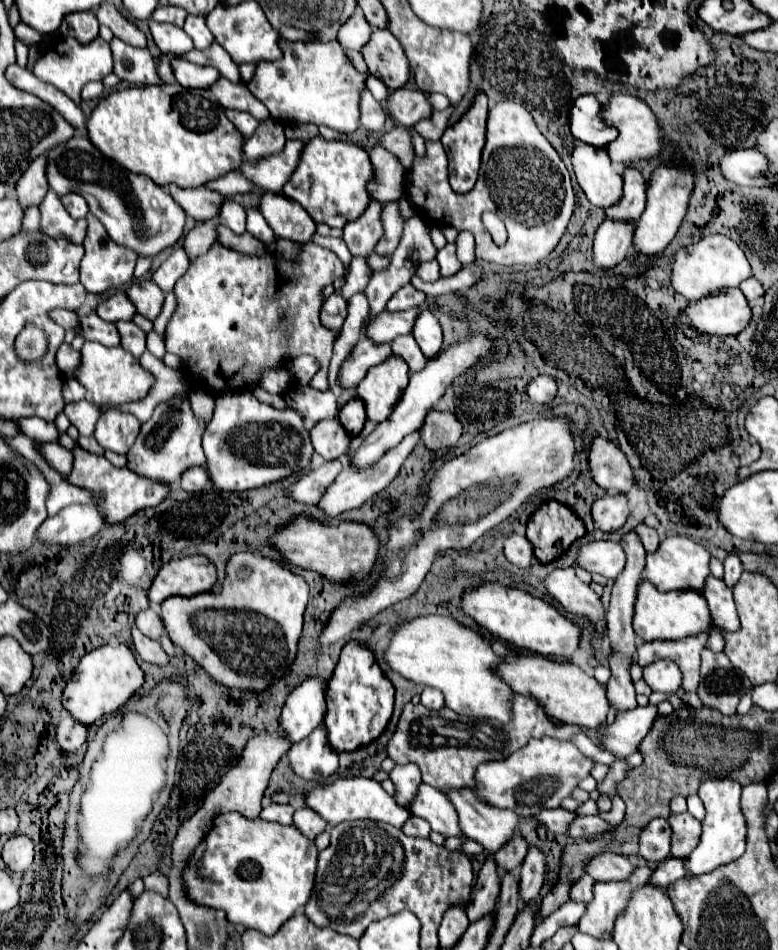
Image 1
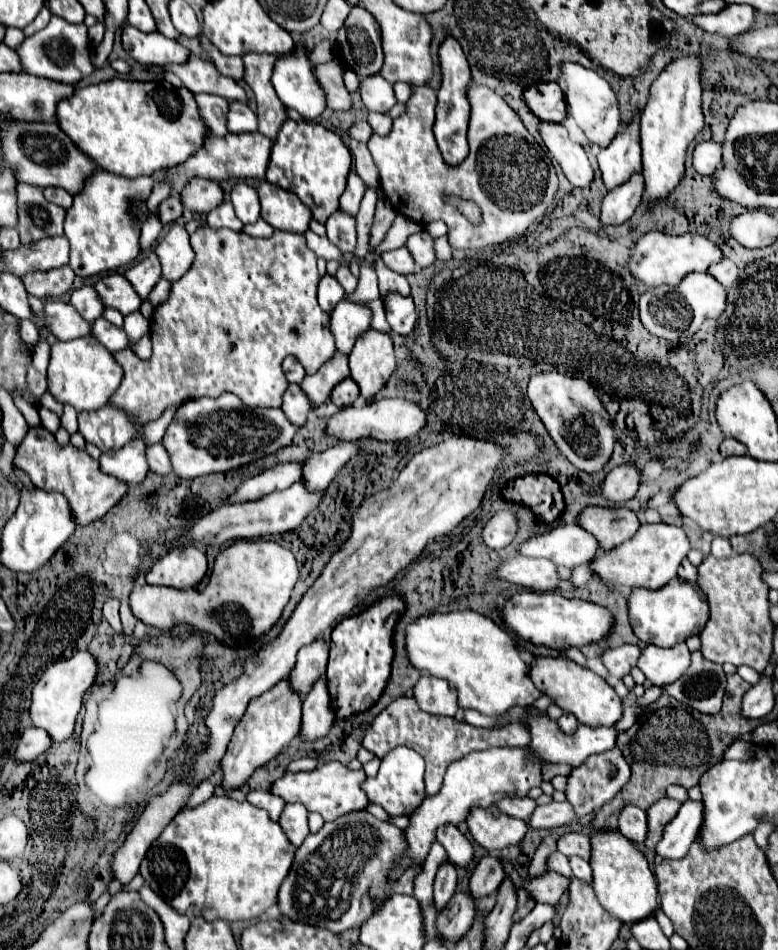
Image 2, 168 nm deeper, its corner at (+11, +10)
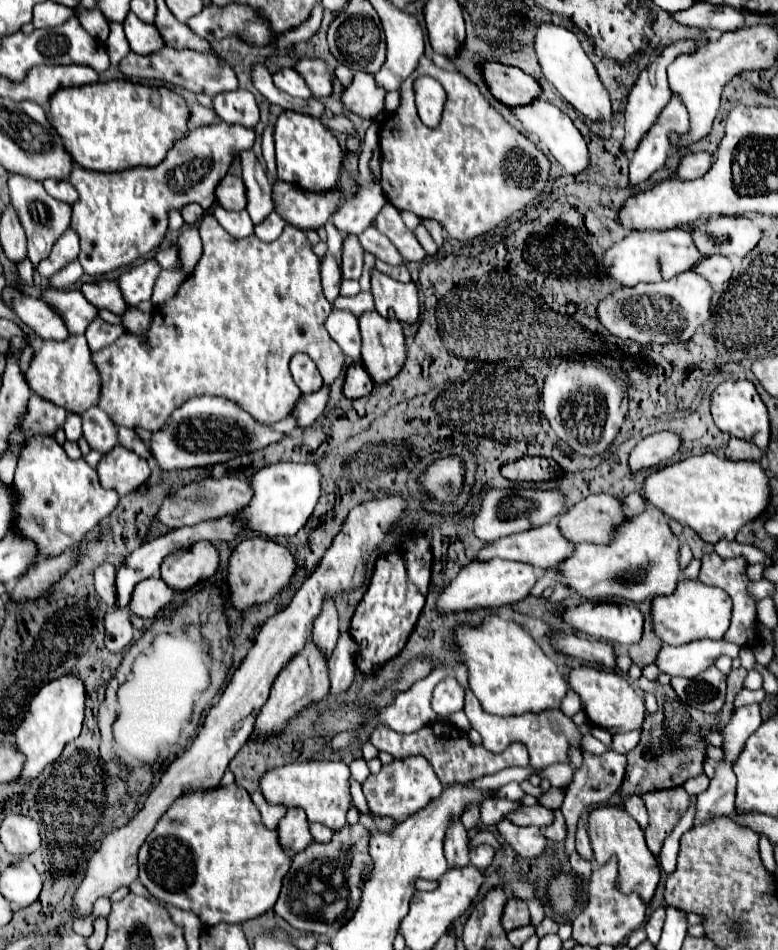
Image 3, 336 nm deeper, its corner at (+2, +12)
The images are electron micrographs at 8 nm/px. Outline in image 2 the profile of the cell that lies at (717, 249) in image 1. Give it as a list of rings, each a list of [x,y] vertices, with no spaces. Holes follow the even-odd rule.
[[[647,232],[635,242],[633,254],[629,258],[629,272],[637,282],[643,282],[649,288],[661,284],[675,286],[675,282],[681,282],[685,274],[705,272],[713,262],[719,262],[721,258],[723,258],[721,250],[705,236],[693,236],[693,234],[669,236],[663,232]]]

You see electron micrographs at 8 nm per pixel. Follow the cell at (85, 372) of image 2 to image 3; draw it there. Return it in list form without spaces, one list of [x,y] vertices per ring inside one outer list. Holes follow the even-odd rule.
[[[84,334],[68,336],[64,342],[56,340],[42,342],[26,372],[26,382],[34,394],[54,402],[56,406],[62,406],[66,412],[76,412],[76,414],[82,414],[90,406],[98,404],[100,384],[102,384],[98,368],[94,368],[92,352],[86,344]]]

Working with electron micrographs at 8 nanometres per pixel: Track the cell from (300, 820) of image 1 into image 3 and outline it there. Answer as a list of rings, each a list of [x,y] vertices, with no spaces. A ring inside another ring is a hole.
[[[288,808],[286,816],[278,824],[278,836],[280,844],[290,852],[302,852],[308,844],[312,844],[312,834],[310,834],[310,822],[306,820],[306,812],[302,808]]]

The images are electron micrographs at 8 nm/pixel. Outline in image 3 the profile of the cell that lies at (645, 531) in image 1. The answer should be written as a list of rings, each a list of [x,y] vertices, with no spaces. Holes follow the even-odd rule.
[[[592,494],[574,504],[558,522],[570,542],[610,544],[618,524],[626,522],[624,504],[610,494]]]

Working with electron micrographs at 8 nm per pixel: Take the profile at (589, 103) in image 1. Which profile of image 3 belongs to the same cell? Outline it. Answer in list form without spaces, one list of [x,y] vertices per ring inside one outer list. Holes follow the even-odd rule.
[[[486,64],[484,66],[484,78],[486,84],[490,86],[490,92],[494,98],[508,106],[518,106],[518,104],[530,104],[540,98],[542,88],[538,80],[528,76],[516,66],[504,66],[504,64]]]

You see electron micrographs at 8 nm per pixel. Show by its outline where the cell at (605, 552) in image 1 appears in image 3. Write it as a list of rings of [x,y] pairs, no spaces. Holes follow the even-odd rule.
[[[550,522],[520,534],[510,534],[506,538],[500,538],[492,544],[488,544],[486,548],[482,548],[476,556],[476,560],[490,560],[490,558],[504,558],[504,560],[514,560],[514,562],[526,562],[532,564],[538,570],[546,570],[546,568],[554,568],[558,564],[562,564],[562,560],[566,560],[566,556],[570,556],[570,552],[574,552],[574,544],[570,540],[566,540],[566,536],[562,536],[562,532],[558,532],[558,524]]]

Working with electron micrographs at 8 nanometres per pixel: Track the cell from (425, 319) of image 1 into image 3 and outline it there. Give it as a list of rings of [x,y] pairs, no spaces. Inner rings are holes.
[[[378,270],[372,272],[372,294],[376,302],[376,312],[380,316],[390,318],[390,310],[394,312],[400,324],[412,326],[420,318],[420,300],[414,282],[402,284]]]

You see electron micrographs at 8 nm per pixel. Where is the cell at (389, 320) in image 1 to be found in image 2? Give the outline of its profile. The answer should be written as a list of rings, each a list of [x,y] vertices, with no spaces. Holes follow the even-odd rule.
[[[341,300],[329,314],[329,330],[335,338],[337,352],[349,354],[357,336],[371,326],[371,312],[365,306]]]

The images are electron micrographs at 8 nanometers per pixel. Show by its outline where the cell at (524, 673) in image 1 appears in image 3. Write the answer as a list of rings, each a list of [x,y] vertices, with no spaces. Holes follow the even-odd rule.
[[[580,666],[580,668],[572,668],[570,670],[568,684],[580,696],[584,712],[586,712],[588,720],[594,726],[606,728],[612,734],[630,732],[630,730],[642,726],[644,716],[646,716],[644,698],[628,684],[626,678],[618,676],[616,672],[606,672],[606,670],[596,670],[596,668]]]

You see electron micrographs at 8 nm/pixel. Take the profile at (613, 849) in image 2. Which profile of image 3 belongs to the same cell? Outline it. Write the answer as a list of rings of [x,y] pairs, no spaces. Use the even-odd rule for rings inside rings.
[[[620,806],[594,808],[594,810],[590,810],[588,834],[590,834],[590,842],[592,842],[592,850],[594,850],[594,860],[598,866],[604,866],[612,856],[616,856],[616,860],[618,860],[618,890],[636,892],[648,904],[660,882],[660,868],[658,868],[658,860],[648,850],[644,832],[636,824],[636,820]]]

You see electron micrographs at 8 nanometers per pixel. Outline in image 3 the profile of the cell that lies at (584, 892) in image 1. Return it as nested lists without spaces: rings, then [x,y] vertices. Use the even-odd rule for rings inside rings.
[[[536,896],[536,898],[528,900],[528,908],[530,908],[530,918],[532,918],[530,924],[536,926],[536,924],[546,916],[546,906],[544,906],[544,902]]]

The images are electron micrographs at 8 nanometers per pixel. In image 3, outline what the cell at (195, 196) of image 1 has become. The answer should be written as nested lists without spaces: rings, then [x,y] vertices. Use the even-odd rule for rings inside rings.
[[[226,174],[216,188],[216,204],[226,210],[242,210],[246,206],[246,188],[242,178]]]

